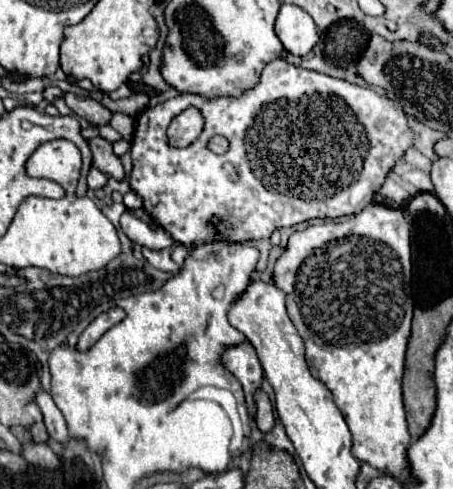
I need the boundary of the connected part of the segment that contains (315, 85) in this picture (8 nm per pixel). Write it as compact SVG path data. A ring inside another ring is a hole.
M276 58L262 70L258 86L244 92L240 98L204 100L196 94L182 94L154 108L144 108L134 118L134 136L130 142L134 168L128 182L130 188L142 196L146 214L166 228L176 244L200 244L212 240L216 232L216 228L210 224L212 216L224 218L220 228L232 242L248 242L268 238L274 230L294 226L304 220L358 214L362 208L372 204L388 172L404 156L404 152L414 146L416 138L418 134L410 128L408 114L392 98L322 72L296 68L284 58ZM190 106L202 112L204 130L194 144L186 148L174 148L168 144L168 124ZM336 110L338 120L344 120L344 130L348 110L352 110L366 134L344 132L342 136L342 132L336 132ZM216 134L228 138L230 148L226 154L214 154L206 146Z

